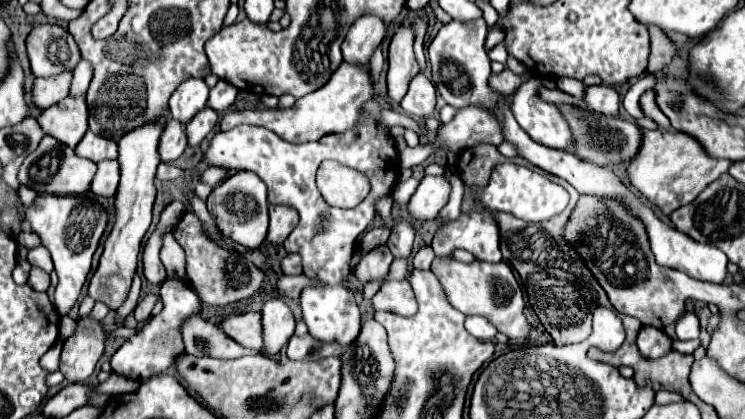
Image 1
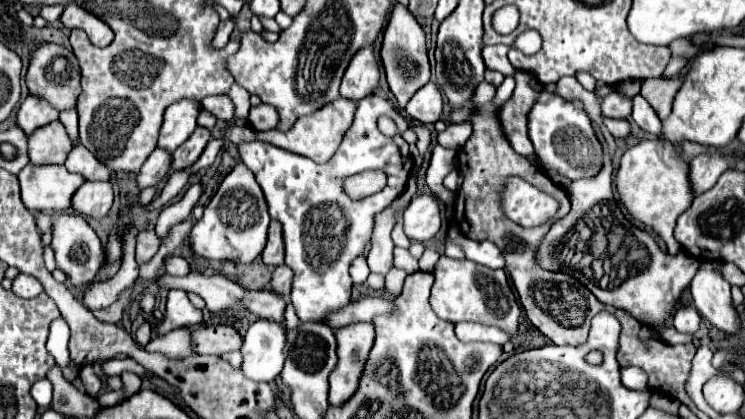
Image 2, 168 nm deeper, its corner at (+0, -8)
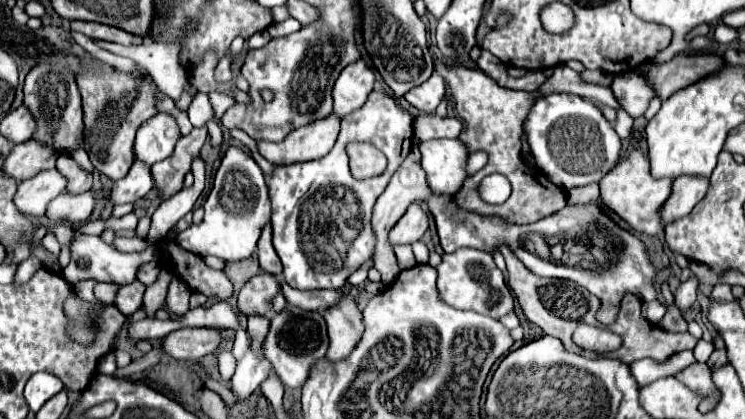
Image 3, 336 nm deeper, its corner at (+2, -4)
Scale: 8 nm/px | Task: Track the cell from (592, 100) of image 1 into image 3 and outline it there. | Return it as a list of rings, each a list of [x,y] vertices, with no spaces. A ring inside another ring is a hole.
[[[635,71],[613,77],[611,91],[613,91],[615,99],[619,101],[621,109],[625,109],[631,117],[641,117],[645,113],[651,97],[655,97],[653,89],[649,89],[649,85],[645,85],[645,77],[637,75]]]

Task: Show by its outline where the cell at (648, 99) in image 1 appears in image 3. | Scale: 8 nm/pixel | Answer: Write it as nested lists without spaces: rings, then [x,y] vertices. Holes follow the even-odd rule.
[[[675,55],[667,63],[651,65],[643,77],[653,87],[657,97],[665,101],[675,91],[697,81],[697,77],[713,73],[719,65],[723,65],[723,59],[717,55]]]

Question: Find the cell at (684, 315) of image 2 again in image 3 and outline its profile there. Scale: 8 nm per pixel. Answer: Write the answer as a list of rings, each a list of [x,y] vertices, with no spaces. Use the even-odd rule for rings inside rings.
[[[691,277],[691,279],[687,279],[685,283],[681,283],[681,285],[677,287],[677,291],[673,293],[675,305],[677,305],[681,311],[687,311],[687,309],[695,303],[695,297],[697,297],[697,285],[699,285],[697,277]]]

